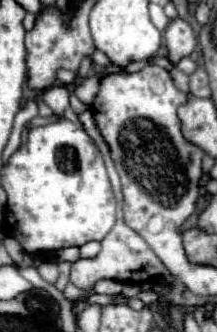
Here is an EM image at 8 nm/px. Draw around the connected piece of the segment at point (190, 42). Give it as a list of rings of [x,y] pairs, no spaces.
[[[176,17],[170,21],[164,37],[166,37],[166,47],[170,51],[168,59],[172,63],[176,63],[182,57],[188,57],[196,47],[196,33],[190,27],[190,23],[184,21],[182,17]]]

